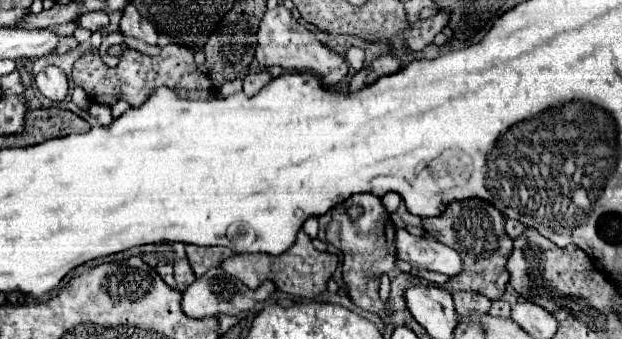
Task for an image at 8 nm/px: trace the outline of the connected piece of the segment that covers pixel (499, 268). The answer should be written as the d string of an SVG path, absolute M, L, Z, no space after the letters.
M476 197L466 201L452 201L438 217L422 219L424 231L428 231L428 235L432 235L436 241L460 251L460 257L466 265L462 275L452 277L444 285L446 289L450 289L452 293L458 289L474 289L478 293L484 293L492 301L502 297L510 281L506 271L506 257L512 249L512 239L506 235L504 223L504 215L490 201L482 201Z

